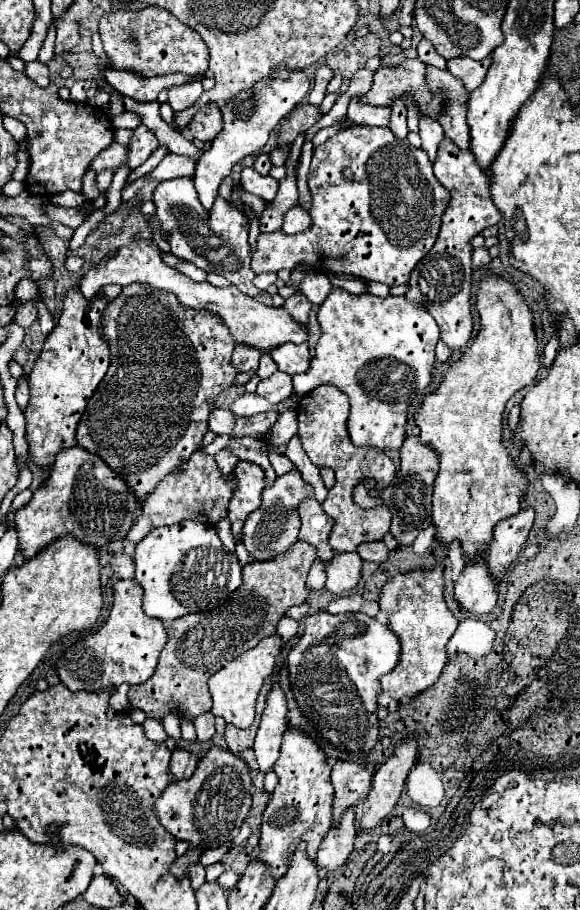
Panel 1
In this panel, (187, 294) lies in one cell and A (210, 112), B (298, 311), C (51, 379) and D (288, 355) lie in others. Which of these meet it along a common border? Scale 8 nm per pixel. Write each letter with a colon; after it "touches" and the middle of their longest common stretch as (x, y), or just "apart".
A: apart
B: touches (292, 317)
C: touches (84, 295)
D: touches (287, 343)

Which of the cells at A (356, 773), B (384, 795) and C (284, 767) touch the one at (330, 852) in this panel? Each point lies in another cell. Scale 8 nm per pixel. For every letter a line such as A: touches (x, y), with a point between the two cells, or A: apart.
A: touches (343, 815)
B: touches (354, 820)
C: touches (322, 841)

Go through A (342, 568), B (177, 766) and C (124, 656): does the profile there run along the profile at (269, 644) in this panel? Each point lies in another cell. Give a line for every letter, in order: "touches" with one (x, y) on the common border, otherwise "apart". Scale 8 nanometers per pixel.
A: apart
B: apart
C: apart

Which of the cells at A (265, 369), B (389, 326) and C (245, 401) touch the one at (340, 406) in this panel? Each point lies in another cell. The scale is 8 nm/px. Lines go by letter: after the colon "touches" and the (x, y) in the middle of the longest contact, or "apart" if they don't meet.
A: apart
B: touches (348, 414)
C: apart

